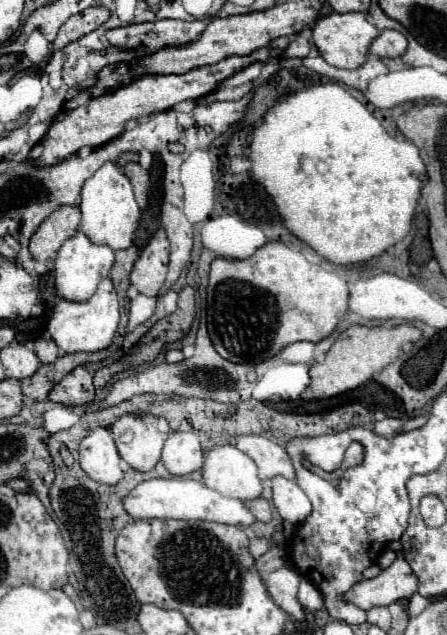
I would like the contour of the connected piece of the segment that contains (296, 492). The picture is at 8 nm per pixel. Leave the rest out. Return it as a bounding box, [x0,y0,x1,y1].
[273,477,311,525]

